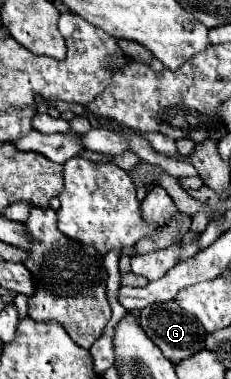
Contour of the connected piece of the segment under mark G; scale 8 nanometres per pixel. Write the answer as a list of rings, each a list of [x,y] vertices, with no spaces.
[[[175,301],[149,305],[149,307],[141,309],[139,325],[171,363],[179,363],[181,359],[185,359],[205,347],[205,335],[207,335],[205,329],[201,327],[201,323],[197,323],[197,319],[193,319],[193,315],[189,315],[187,311],[181,311],[181,307]]]

